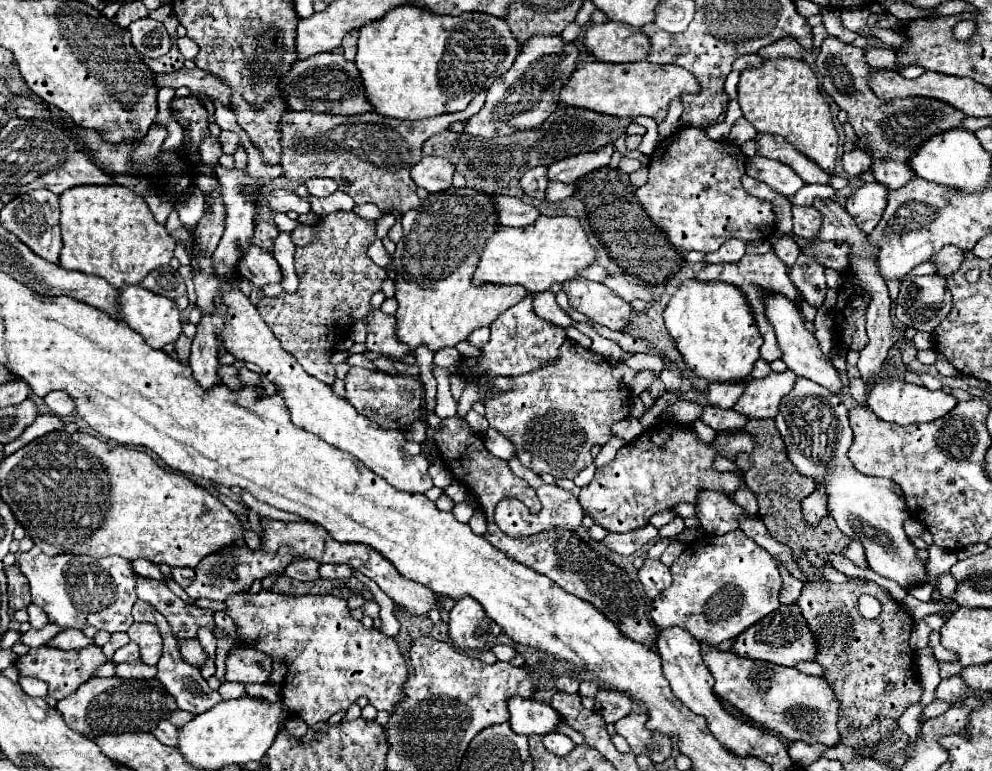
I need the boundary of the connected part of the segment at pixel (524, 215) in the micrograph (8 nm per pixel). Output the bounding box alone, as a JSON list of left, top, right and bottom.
[495,197,541,227]

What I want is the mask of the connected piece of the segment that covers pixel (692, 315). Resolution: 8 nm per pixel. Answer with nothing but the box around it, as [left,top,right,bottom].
[663,279,761,383]

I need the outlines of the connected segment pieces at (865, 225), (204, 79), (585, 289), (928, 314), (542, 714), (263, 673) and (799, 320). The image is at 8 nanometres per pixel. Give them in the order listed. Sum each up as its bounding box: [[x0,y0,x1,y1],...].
[[845,183,887,233],[155,69,231,109],[563,277,631,329],[897,275,951,333],[507,697,561,735],[225,645,271,683],[759,289,841,393]]

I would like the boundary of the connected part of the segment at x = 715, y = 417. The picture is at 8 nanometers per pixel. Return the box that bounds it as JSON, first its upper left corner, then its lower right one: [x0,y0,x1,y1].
[701,405,747,431]

